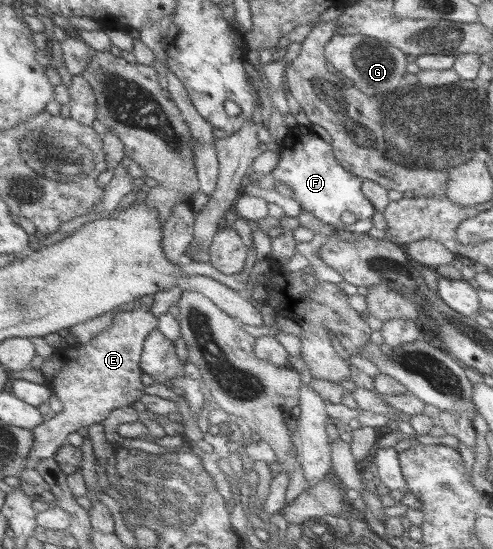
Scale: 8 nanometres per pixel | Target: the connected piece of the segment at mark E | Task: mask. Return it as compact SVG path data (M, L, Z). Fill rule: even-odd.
M139 308L132 312L119 312L110 328L100 332L91 342L65 347L42 364L39 370L44 375L45 384L52 386L64 410L33 430L36 445L27 469L36 468L44 458L55 457L69 444L71 434L104 422L114 410L130 407L133 402L147 396L146 384L143 384L143 376L147 374L142 360L146 342L159 328L159 323L160 319L155 314Z

